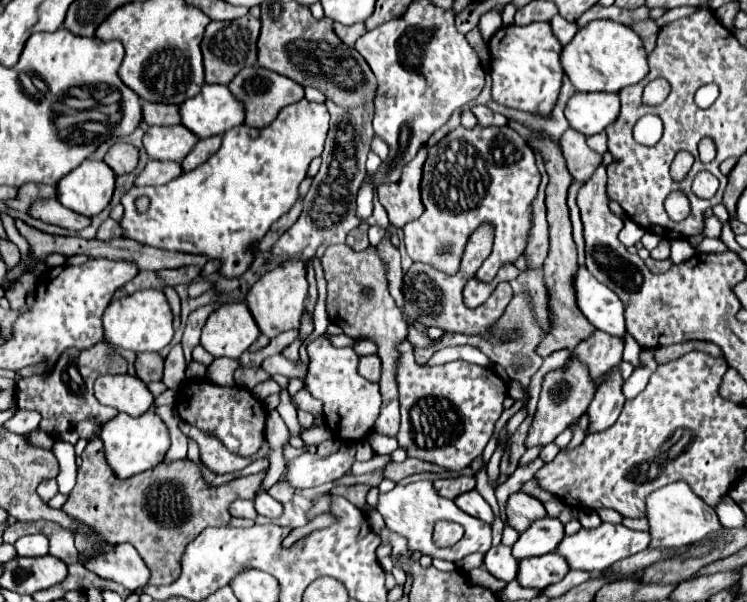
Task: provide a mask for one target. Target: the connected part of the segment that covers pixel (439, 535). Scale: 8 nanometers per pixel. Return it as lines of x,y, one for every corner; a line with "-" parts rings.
436,522
434,526
434,544
444,548
444,546
454,546
460,538
464,536
464,530
456,522

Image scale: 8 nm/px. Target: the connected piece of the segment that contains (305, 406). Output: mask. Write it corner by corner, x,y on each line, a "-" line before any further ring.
302,388
302,390
296,394
296,408
306,410
306,412
322,412
320,402
316,402
316,398
312,398
312,394
308,394
306,388

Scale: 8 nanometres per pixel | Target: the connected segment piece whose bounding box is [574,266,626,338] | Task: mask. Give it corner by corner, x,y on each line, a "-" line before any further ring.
586,266
578,268
576,280
576,298
582,314
598,328
608,332
610,336
624,338
626,326
624,326
624,304
620,298
604,284
600,284
592,274
588,274

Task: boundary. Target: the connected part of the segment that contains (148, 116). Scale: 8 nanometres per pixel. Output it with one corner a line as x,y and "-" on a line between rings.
144,102
144,104
142,104
142,120
144,120
148,126
154,126
154,124
160,124
160,126
180,124
178,106

